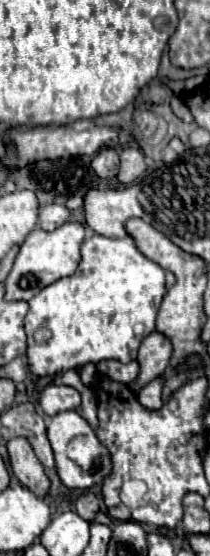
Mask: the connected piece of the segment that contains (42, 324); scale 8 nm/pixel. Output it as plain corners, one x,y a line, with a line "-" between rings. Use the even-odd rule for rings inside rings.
100,234
88,236
80,246
80,266
72,276
60,278
50,286
42,288
32,300
28,300
28,314
24,320
28,336
28,370
36,376
58,376
66,370
98,364
102,360
120,360
130,362
138,354
140,342
154,332
154,320
162,298
166,294
164,270
148,260
128,238
106,238

